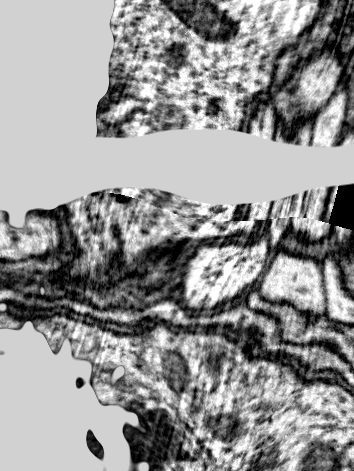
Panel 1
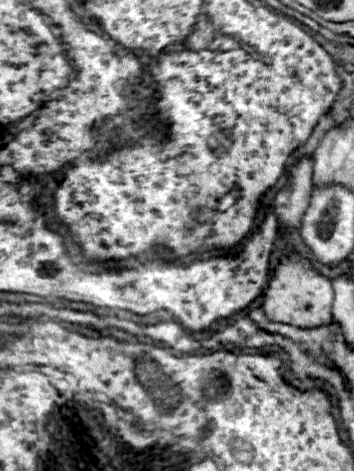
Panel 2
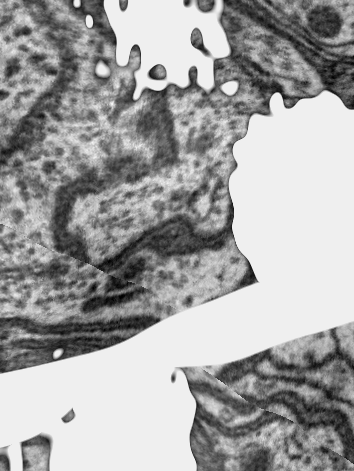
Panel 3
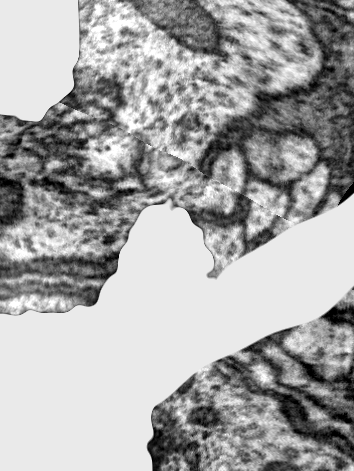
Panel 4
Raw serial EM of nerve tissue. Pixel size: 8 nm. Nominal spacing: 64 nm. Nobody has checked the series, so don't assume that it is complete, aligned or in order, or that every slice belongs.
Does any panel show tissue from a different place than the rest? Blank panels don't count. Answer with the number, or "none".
none

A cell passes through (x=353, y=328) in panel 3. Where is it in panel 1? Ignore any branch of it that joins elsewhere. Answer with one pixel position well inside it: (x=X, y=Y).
(x=344, y=310)

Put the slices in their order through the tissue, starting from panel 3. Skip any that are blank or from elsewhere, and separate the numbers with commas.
3, 2, 1, 4

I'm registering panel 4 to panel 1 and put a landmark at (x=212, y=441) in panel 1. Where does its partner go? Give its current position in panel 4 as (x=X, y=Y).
(x=204, y=431)

